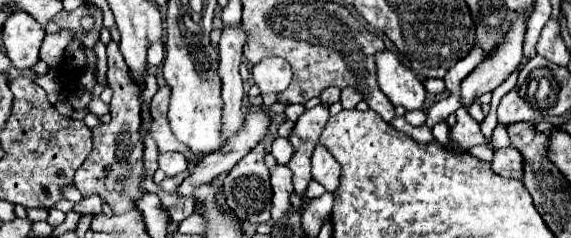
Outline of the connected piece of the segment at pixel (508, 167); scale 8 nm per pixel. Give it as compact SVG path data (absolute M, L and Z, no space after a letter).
M513 147L497 149L491 167L501 177L521 179L523 177L523 155L519 155L519 151Z

